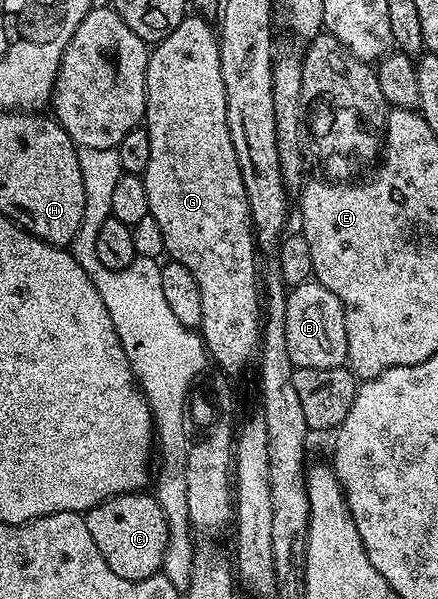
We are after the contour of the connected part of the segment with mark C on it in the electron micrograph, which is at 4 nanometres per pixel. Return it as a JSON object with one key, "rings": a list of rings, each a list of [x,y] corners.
{"rings":[[[141,490],[112,496],[98,502],[98,506],[83,513],[83,517],[86,530],[90,530],[90,538],[94,538],[94,546],[98,546],[102,558],[106,558],[106,566],[110,566],[118,578],[145,580],[163,569],[168,527],[155,495]]]}

